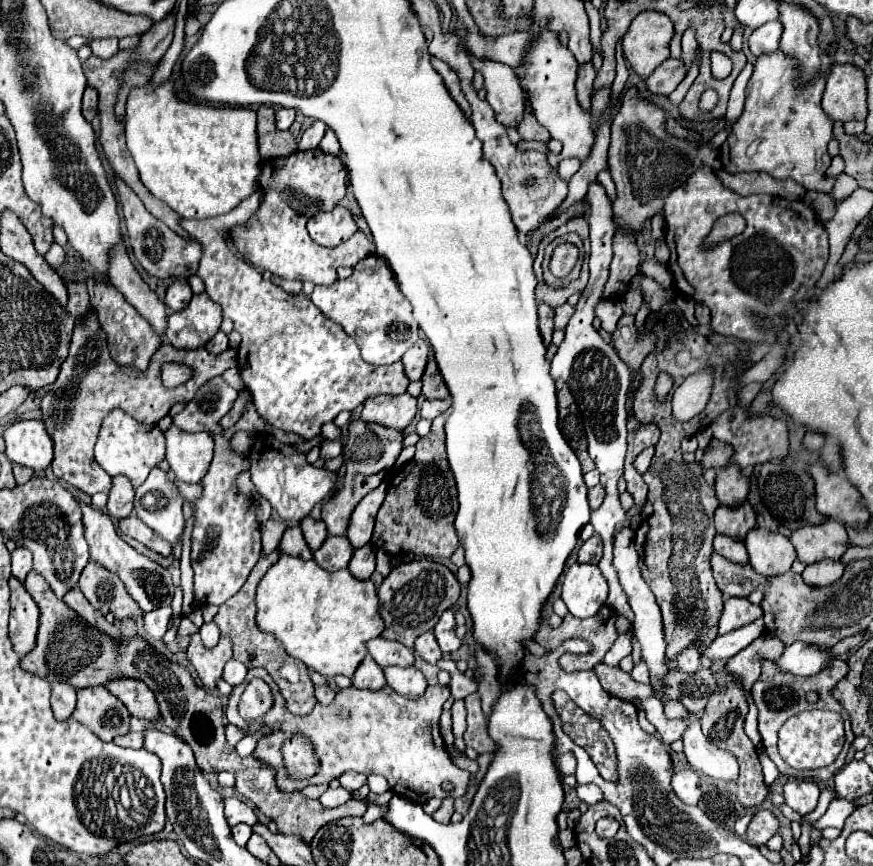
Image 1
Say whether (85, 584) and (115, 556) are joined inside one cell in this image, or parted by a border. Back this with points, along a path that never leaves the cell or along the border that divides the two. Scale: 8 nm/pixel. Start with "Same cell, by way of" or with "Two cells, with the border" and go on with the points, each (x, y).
Two cells, with the border (90, 561), (96, 562), (98, 565), (103, 566), (104, 569), (116, 574), (116, 577), (119, 577), (119, 580), (123, 582), (129, 596), (131, 596)

